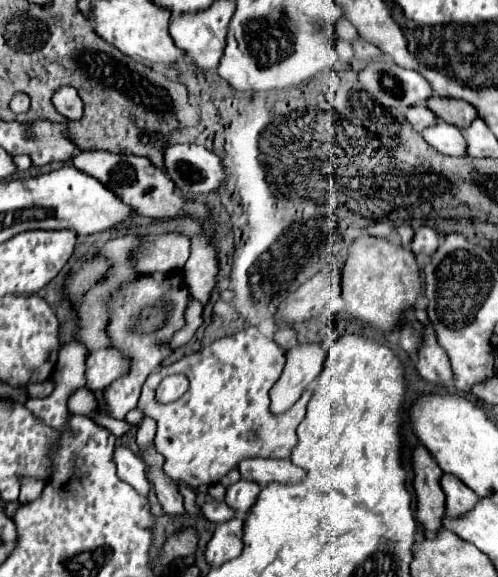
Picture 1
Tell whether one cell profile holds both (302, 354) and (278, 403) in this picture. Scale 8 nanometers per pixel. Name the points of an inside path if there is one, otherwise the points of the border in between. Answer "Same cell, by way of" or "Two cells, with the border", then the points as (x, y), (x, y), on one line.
Same cell, by way of (289, 370)

